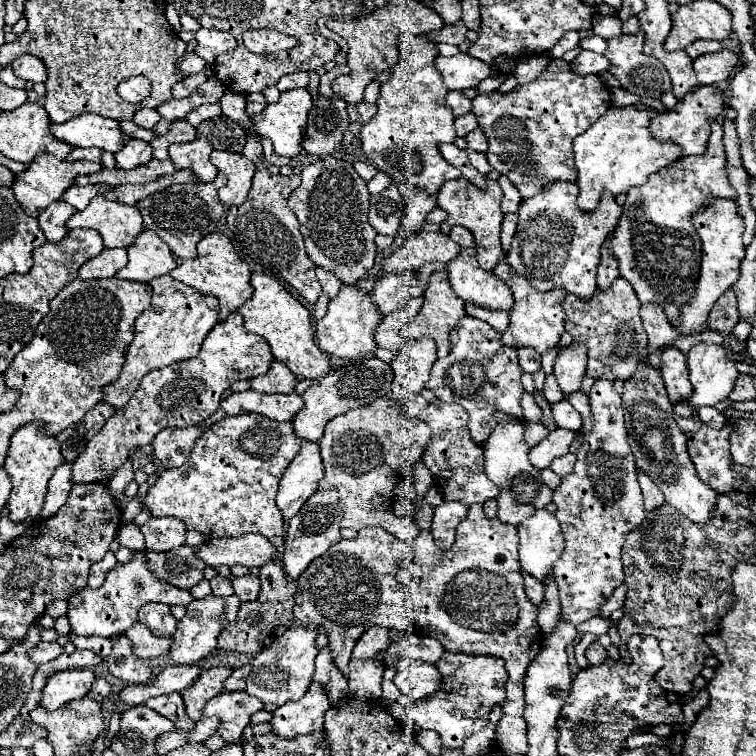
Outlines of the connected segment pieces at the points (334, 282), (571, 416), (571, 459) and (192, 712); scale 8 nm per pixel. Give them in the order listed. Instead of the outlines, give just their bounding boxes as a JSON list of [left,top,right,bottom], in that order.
[[316,268,342,300],[552,398,582,432],[550,454,576,478],[182,668,232,720]]

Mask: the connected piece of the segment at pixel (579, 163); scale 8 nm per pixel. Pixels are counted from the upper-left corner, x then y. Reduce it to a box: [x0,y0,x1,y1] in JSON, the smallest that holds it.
[574,106,680,212]

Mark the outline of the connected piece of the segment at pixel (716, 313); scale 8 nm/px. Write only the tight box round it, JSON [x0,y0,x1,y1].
[706,290,740,336]

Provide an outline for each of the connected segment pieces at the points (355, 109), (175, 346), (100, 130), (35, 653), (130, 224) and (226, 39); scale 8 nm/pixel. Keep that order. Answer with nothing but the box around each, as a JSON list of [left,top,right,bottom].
[[348,102,376,124],[104,274,218,408],[52,114,132,154],[30,642,62,664],[66,196,144,248],[194,28,238,64]]

